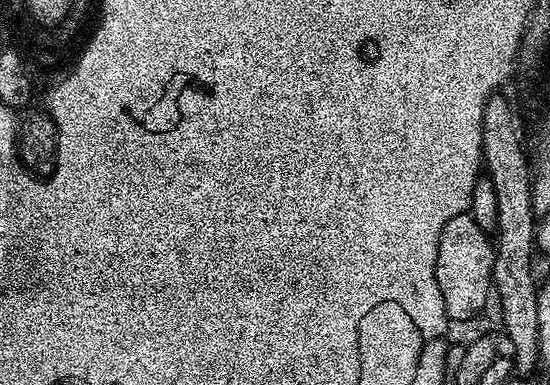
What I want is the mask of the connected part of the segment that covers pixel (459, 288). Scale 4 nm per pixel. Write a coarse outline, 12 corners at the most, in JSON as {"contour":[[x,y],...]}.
{"contour":[[469,212],[447,220],[435,276],[445,317],[473,318],[495,242]]}

